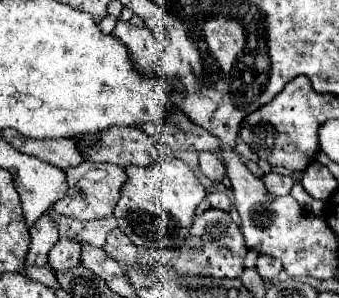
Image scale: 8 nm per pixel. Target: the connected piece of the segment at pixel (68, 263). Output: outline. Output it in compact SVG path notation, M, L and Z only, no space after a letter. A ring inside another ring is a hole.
M63 237L49 251L49 267L57 273L67 273L79 265L79 243L71 237Z

